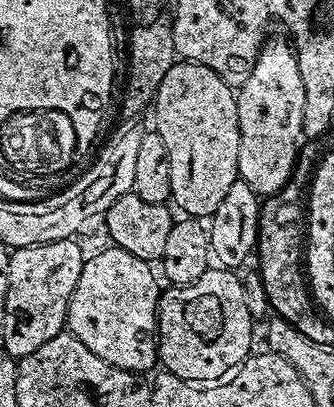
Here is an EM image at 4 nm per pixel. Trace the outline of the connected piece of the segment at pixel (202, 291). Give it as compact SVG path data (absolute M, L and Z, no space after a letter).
M211 267L192 285L167 287L159 295L157 344L166 372L186 381L215 383L239 368L252 352L253 320L245 305L245 291L238 272Z

